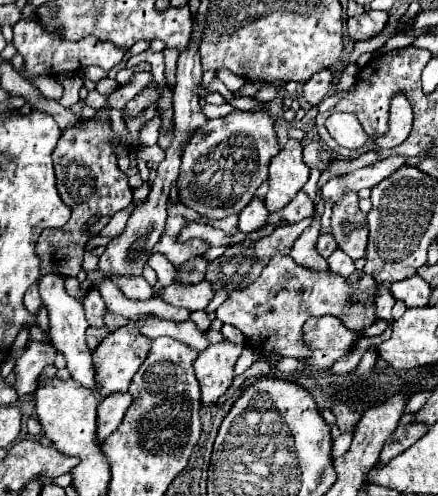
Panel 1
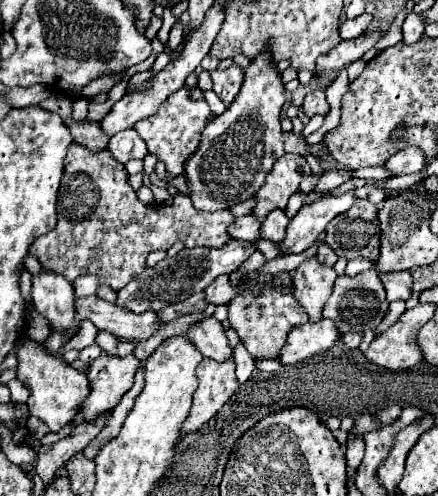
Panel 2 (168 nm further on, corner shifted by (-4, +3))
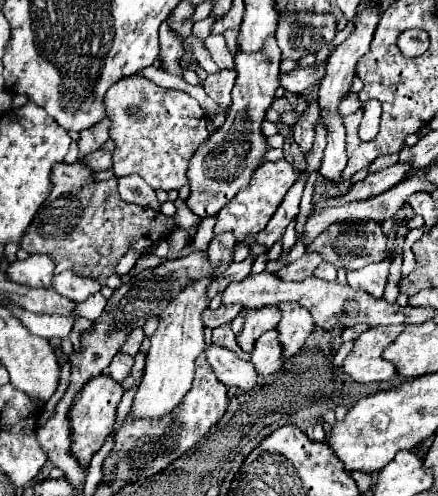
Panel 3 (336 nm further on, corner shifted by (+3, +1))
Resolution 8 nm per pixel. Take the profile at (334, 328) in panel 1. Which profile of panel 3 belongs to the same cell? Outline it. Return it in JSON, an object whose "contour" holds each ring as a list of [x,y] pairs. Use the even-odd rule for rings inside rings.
{"contour":[[[269,330],[257,340],[255,350],[251,354],[251,362],[257,370],[257,374],[261,374],[261,376],[273,374],[283,366],[285,360],[283,360],[283,348],[281,348],[277,330]]]}

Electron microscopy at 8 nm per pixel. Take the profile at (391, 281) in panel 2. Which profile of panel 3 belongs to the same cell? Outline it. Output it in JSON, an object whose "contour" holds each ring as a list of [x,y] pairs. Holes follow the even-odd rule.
{"contour":[[[391,256],[385,258],[379,264],[369,264],[367,268],[355,270],[347,274],[347,282],[351,288],[361,288],[365,292],[369,292],[375,298],[383,298],[385,286],[387,286],[387,278],[389,278],[389,264],[391,264]]]}

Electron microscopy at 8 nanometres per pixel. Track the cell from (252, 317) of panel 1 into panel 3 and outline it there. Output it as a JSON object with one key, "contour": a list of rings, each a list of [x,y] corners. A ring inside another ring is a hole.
{"contour":[[[265,306],[265,308],[243,308],[239,312],[245,316],[245,328],[239,334],[237,342],[245,352],[253,352],[253,344],[257,342],[257,336],[265,334],[267,330],[277,328],[277,322],[281,320],[281,308],[279,306]]]}

